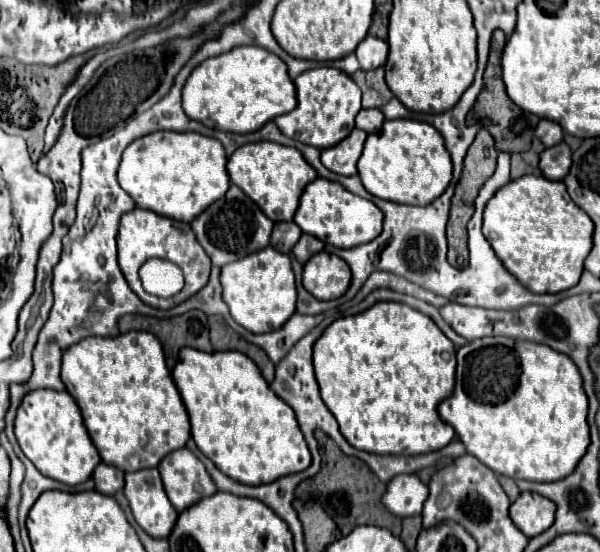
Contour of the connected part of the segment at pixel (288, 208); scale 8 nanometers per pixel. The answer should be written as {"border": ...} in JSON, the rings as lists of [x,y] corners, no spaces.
{"border":[[[258,141],[238,147],[228,159],[230,181],[236,183],[272,221],[290,221],[298,209],[298,199],[304,187],[318,177],[318,173],[306,163],[298,149],[278,145],[272,141]]]}

